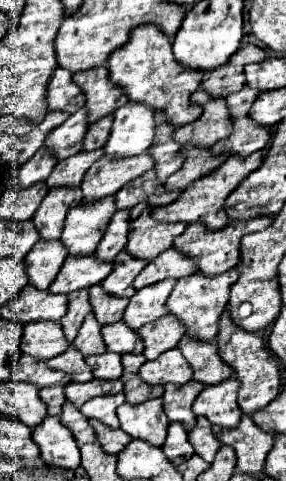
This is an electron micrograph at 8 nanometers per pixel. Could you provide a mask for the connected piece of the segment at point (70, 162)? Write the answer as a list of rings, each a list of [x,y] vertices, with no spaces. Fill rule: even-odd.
[[[102,148],[94,150],[94,152],[80,152],[76,156],[70,156],[66,160],[60,160],[52,174],[48,176],[46,184],[50,188],[60,188],[60,186],[68,186],[74,188],[82,182],[82,176],[88,172],[88,168],[102,158]]]

